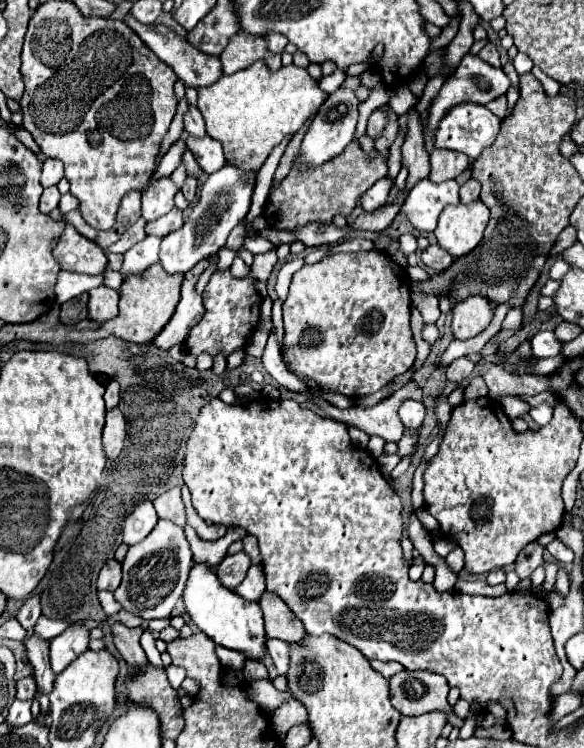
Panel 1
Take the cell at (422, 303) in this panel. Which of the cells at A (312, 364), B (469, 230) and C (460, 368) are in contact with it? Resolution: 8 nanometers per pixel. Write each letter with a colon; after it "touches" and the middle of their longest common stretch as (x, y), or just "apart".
A: touches (410, 297)
B: apart
C: apart

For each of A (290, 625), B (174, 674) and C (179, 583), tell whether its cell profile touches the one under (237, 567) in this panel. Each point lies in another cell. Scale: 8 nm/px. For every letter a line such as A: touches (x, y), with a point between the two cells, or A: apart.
A: apart
B: apart
C: apart

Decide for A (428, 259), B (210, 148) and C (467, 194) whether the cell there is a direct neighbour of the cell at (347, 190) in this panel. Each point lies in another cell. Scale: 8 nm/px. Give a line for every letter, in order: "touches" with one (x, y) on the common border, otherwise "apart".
A: apart
B: apart
C: apart

